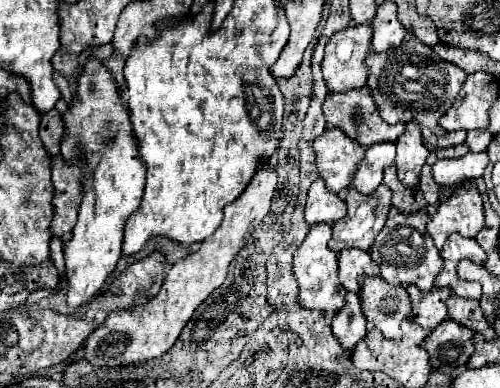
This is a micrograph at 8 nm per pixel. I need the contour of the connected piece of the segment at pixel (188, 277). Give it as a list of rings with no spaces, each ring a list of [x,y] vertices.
[[[264,165],[258,175],[250,181],[246,191],[224,209],[224,221],[212,237],[202,241],[200,249],[188,255],[184,261],[170,267],[160,293],[146,305],[138,305],[130,311],[114,311],[108,319],[86,339],[84,359],[94,367],[120,367],[136,365],[156,357],[162,357],[180,337],[184,325],[190,321],[198,305],[222,285],[228,273],[230,261],[248,243],[254,229],[262,223],[270,211],[272,195],[276,189],[276,173],[272,165]]]

